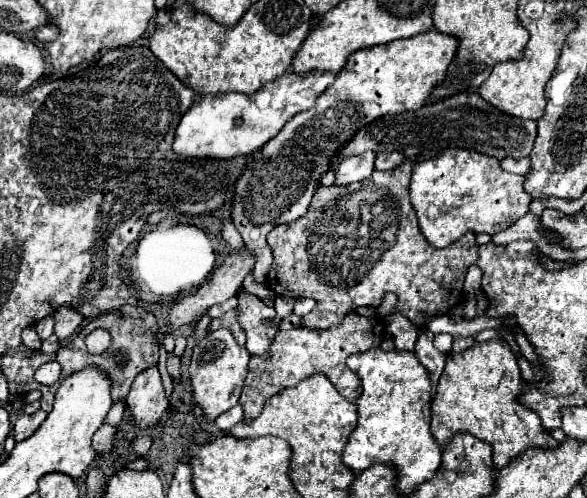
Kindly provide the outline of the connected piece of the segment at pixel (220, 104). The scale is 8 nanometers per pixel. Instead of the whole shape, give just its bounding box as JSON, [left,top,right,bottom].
[172,72,334,160]

